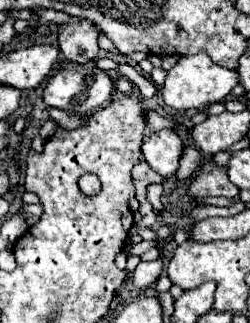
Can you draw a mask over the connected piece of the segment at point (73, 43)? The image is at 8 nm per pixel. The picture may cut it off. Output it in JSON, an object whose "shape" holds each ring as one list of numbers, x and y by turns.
{"shape":[[75,18,75,22,61,24,59,48,69,62,87,64,89,60,97,58,97,52,99,52,97,36,99,36,99,28,95,28,87,20]]}

